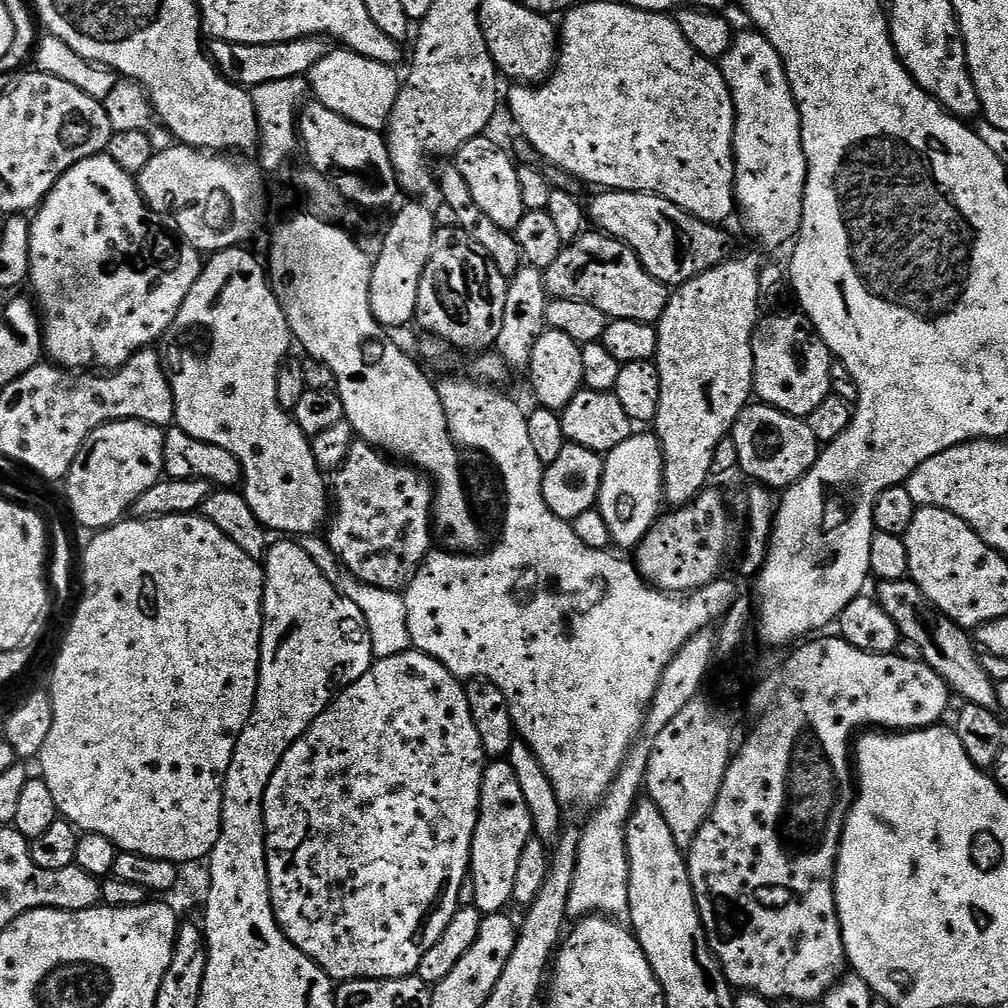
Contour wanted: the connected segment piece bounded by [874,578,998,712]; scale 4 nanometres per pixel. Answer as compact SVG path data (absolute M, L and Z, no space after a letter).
M911 579L885 580L879 587L880 589L874 592L875 599L879 600L882 610L886 610L890 618L894 618L901 637L907 643L909 640L920 651L917 652L919 659L931 666L945 680L949 689L955 695L957 692L961 696L959 698L961 701L996 712L998 709L996 684L980 665L980 656L973 637L949 616L939 612Z

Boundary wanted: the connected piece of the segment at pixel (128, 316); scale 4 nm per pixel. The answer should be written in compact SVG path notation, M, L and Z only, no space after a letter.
M106 154L82 158L50 190L50 194L44 199L44 203L36 209L30 220L30 262L28 263L28 280L32 284L31 295L42 313L42 327L44 330L44 350L47 359L62 368L73 370L115 370L121 368L135 354L143 348L151 348L157 342L163 341L168 327L174 322L182 302L186 302L186 294L198 282L202 267L201 253L191 246L180 246L176 252L177 237L164 229L165 221L157 218L152 209L142 198L137 177L131 172L122 170L114 158Z

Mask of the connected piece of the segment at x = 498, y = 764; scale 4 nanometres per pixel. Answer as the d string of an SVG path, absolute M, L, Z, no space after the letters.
M496 758L485 767L484 777L480 783L480 809L478 822L472 835L472 849L468 859L470 877L474 882L474 907L484 916L493 916L496 912L504 912L507 904L513 903L514 874L518 874L518 858L528 841L533 839L532 819L526 806L526 798L522 798L522 789L518 786L518 778L514 778L514 770L507 759Z

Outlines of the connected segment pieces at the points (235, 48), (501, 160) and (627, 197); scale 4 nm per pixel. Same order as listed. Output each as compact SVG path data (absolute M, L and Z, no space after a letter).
M303 36L301 40L290 42L270 42L269 44L235 44L225 40L212 40L210 56L225 78L233 80L249 90L262 86L262 82L282 82L282 78L304 78L308 71L330 50L330 44L322 36Z
M488 134L475 136L463 144L455 154L454 163L462 178L466 178L466 186L470 186L470 194L474 196L474 202L478 202L482 214L486 214L494 226L515 230L526 211L522 202L522 190L518 187L518 164L490 137Z
M600 190L597 196L586 204L586 216L593 220L595 227L605 236L613 240L621 240L640 260L643 268L651 274L655 280L666 286L679 286L688 280L693 280L699 272L710 270L714 265L725 259L724 236L721 229L715 224L708 224L699 220L697 216L691 216L683 212L674 202L666 198L654 195L653 192L617 192L615 190Z

